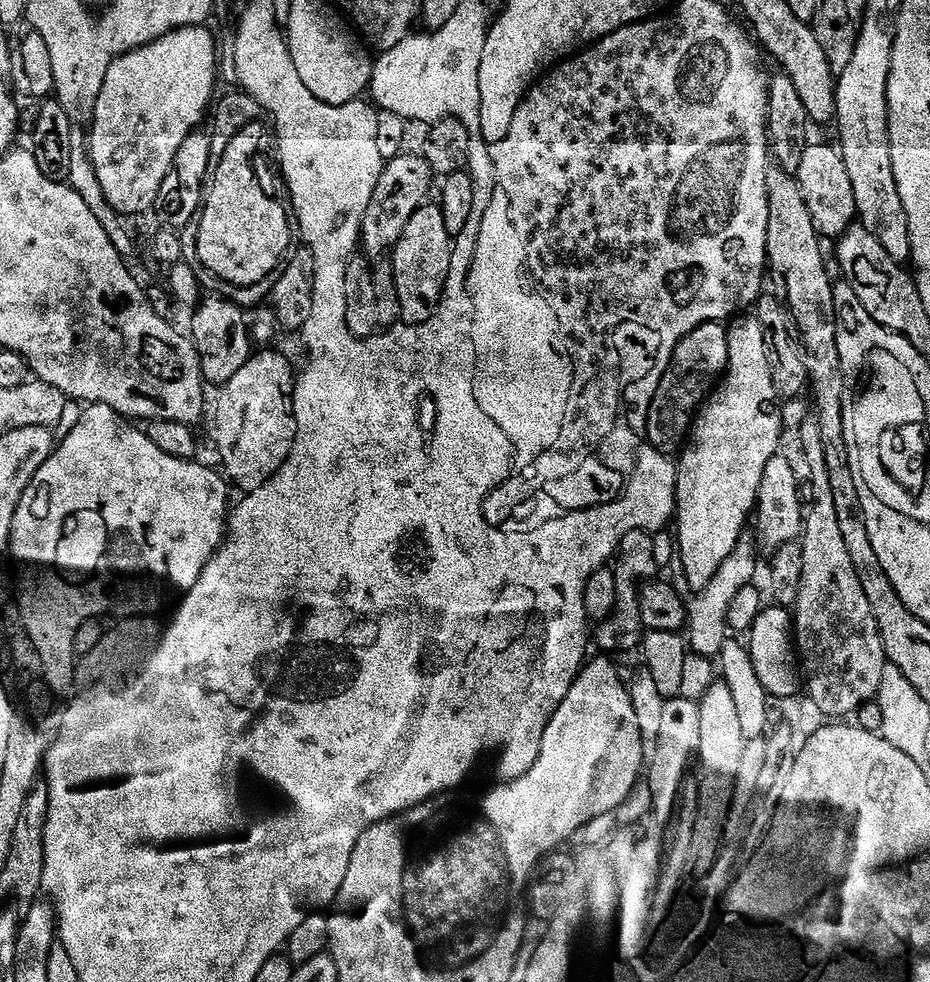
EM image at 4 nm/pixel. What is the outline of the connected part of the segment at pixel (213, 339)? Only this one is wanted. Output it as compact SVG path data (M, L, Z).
M212 294L201 299L193 312L196 313L192 316L190 339L196 345L196 353L200 359L200 369L204 379L209 385L228 384L230 378L234 378L234 374L238 374L238 370L242 370L242 366L246 366L248 357L254 352L250 324L247 319L244 321L245 309L233 300L226 300L219 294Z

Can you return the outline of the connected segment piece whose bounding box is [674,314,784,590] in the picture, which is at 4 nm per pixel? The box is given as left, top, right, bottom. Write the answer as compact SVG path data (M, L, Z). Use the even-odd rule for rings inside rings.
M744 314L739 318L733 319L727 325L728 329L728 366L726 375L719 381L718 387L709 395L706 403L701 407L696 414L696 419L692 426L690 439L687 441L686 447L679 453L678 467L676 470L676 502L674 505L674 528L676 524L676 536L680 539L680 564L684 567L684 580L690 587L695 590L704 589L707 583L717 573L722 562L730 556L731 551L734 550L736 543L745 535L744 527L749 527L750 517L755 513L756 501L760 499L760 487L762 486L762 474L766 470L766 466L770 462L772 456L777 455L778 448L776 443L780 440L780 431L784 428L784 420L780 417L780 408L778 397L776 394L776 387L774 386L774 360L770 355L770 345L762 322L755 314Z

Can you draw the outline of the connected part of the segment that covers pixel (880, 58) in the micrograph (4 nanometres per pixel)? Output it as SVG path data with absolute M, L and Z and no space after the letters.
M895 31L859 33L854 58L850 58L850 66L836 82L836 118L835 127L840 127L838 147L844 155L846 170L850 174L850 182L854 186L854 202L859 223L878 242L882 242L882 250L890 254L890 258L901 262L911 261L910 226L906 222L906 206L902 206L902 194L898 194L898 182L894 182L894 162L890 150L890 134L888 133L888 79L890 78L890 58Z

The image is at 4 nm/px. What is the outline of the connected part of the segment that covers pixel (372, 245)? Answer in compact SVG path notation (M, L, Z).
M401 154L387 161L378 178L378 186L374 186L374 198L370 198L370 206L366 206L360 227L359 243L365 257L387 257L384 255L395 244L397 247L403 241L406 222L410 222L410 218L414 218L417 210L429 199L428 191L432 188L432 180L434 181L432 167L425 162L423 155L408 155Z

